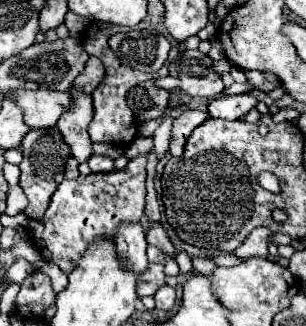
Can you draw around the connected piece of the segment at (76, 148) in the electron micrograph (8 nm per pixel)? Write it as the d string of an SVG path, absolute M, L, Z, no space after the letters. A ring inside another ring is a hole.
M71 94L73 96L73 106L69 108L69 112L65 112L59 122L57 122L57 130L61 132L61 136L65 138L65 142L71 148L71 156L77 158L77 162L87 162L89 156L93 154L91 148L91 138L87 132L87 126L93 118L93 104L91 104L91 96L87 94Z

